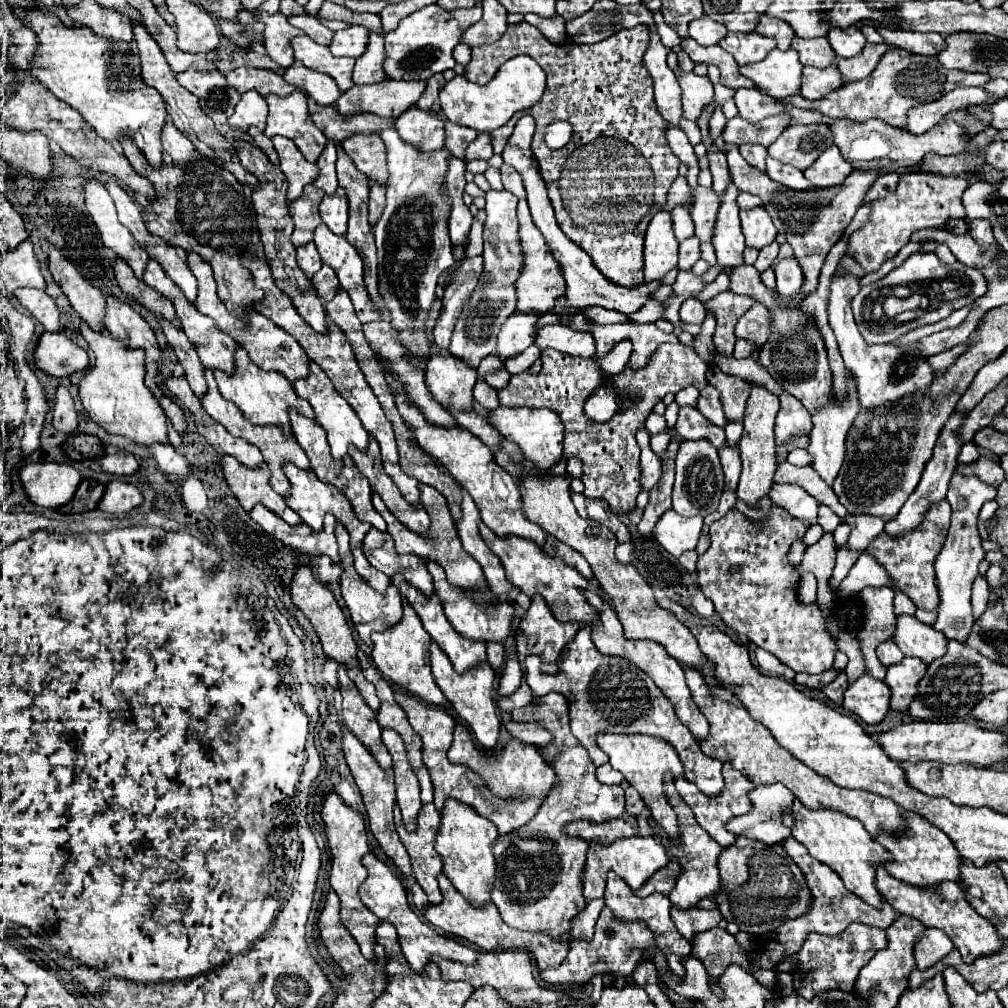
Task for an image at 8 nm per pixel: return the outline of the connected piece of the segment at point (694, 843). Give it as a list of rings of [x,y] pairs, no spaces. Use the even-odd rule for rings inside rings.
[[[666,775],[666,779],[664,779],[664,791],[666,791],[666,797],[668,797],[670,805],[674,807],[676,815],[678,815],[678,829],[680,829],[678,831],[678,843],[674,843],[672,855],[680,861],[680,865],[684,869],[678,875],[674,891],[670,893],[670,901],[676,907],[680,907],[680,909],[692,909],[692,907],[696,907],[696,903],[702,897],[712,897],[714,891],[720,889],[720,875],[718,875],[716,861],[718,861],[718,855],[722,853],[722,847],[698,825],[698,821],[694,819],[694,813],[690,811],[690,807],[676,793],[676,789],[674,789],[674,777],[672,775]]]

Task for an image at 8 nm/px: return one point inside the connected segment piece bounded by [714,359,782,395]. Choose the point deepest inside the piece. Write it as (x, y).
(750, 370)

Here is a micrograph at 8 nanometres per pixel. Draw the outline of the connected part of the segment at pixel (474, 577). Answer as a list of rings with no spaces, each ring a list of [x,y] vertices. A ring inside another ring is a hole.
[[[420,485],[420,501],[426,509],[426,513],[430,515],[430,535],[418,535],[414,531],[410,531],[408,527],[404,527],[398,519],[394,519],[394,515],[386,509],[386,505],[382,503],[380,495],[378,493],[372,493],[372,505],[374,509],[384,517],[384,521],[388,523],[388,533],[392,535],[394,543],[396,543],[396,551],[398,553],[414,553],[418,557],[424,557],[424,559],[434,559],[436,563],[442,565],[442,569],[446,571],[446,577],[452,585],[460,587],[460,589],[466,589],[466,591],[484,591],[484,573],[480,569],[480,565],[476,565],[474,557],[470,557],[464,549],[462,549],[462,543],[458,539],[458,533],[454,529],[454,523],[452,523],[452,517],[450,517],[450,511],[448,511],[448,503],[446,499],[430,485]]]

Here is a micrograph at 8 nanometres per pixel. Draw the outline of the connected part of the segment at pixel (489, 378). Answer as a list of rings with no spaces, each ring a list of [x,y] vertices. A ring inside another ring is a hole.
[[[502,369],[502,371],[496,371],[494,375],[486,375],[486,383],[488,385],[492,385],[494,389],[502,389],[502,387],[506,387],[508,385],[508,379],[510,379],[510,373],[506,371],[506,369]]]

